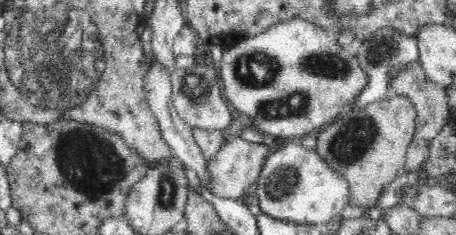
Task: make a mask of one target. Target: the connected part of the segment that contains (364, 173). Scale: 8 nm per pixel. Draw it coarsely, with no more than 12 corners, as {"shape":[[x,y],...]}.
{"shape":[[389,95],[316,133],[316,153],[377,206],[405,168],[416,110]]}

